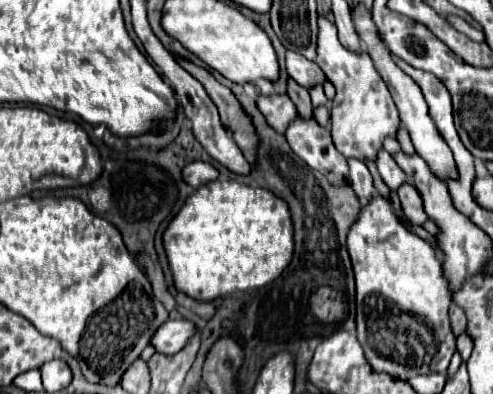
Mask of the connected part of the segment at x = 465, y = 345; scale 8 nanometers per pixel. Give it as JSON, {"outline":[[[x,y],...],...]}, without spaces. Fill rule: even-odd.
{"outline":[[[468,333],[458,335],[456,339],[456,350],[460,351],[460,355],[462,355],[464,361],[468,361],[468,357],[472,353],[472,347],[474,347],[474,341],[472,341],[472,337]]]}

